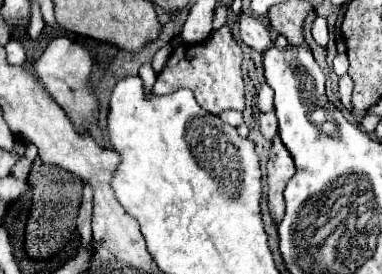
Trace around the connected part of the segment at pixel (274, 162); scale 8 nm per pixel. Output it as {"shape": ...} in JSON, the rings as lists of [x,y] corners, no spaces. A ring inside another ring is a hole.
{"shape":[[[274,137],[274,145],[270,149],[270,161],[268,161],[268,207],[270,207],[270,217],[274,225],[280,225],[284,217],[284,187],[286,183],[294,177],[294,161],[288,153],[288,149]]]}

